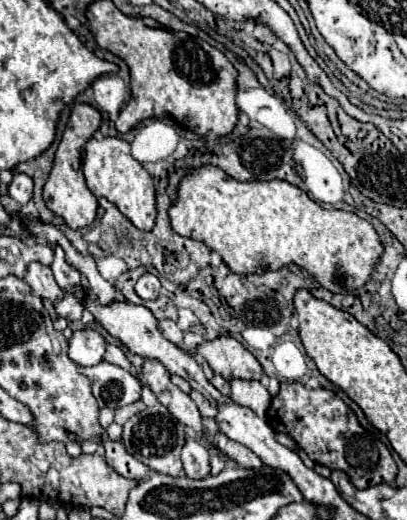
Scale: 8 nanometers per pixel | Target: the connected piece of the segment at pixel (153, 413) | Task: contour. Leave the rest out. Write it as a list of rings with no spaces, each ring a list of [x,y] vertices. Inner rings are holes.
[[[157,403],[155,407],[145,407],[141,413],[133,415],[123,425],[121,441],[125,443],[127,451],[135,459],[143,461],[145,465],[155,469],[157,473],[177,477],[179,471],[183,469],[181,449],[183,449],[183,441],[187,441],[187,431],[185,431],[185,425],[179,425],[179,421],[175,421],[175,417],[171,417],[169,409],[163,407],[161,403]]]

